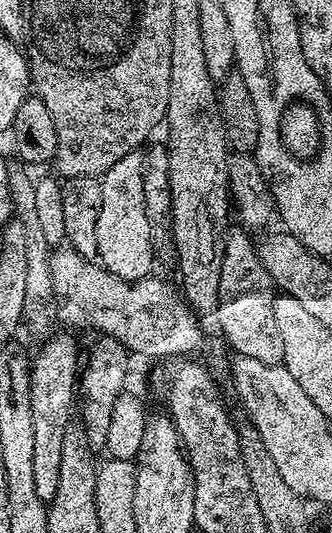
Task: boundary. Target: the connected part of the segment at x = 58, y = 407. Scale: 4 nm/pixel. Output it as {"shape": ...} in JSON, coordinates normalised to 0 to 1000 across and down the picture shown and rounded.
{"shape":[[[163,629],[96,674],[90,690],[90,750],[96,752],[96,790],[108,805],[108,837],[96,842],[96,880],[108,893],[108,925],[120,940],[142,947],[169,932],[169,910],[181,904],[181,865],[193,857],[199,807],[229,779],[229,743],[241,734],[241,674],[235,681],[235,644],[211,629]]]}

